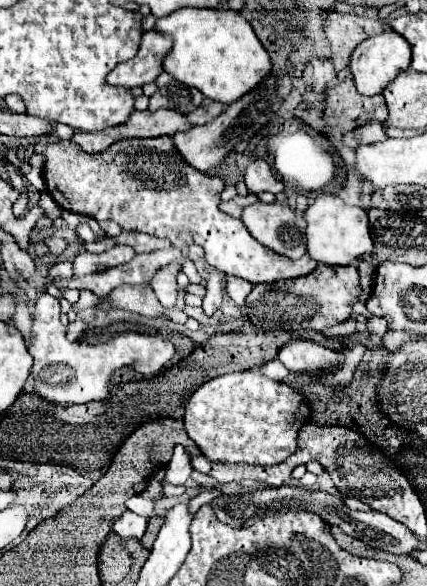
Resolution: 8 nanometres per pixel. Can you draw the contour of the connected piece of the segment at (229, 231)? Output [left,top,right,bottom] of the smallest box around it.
[36,135,316,283]

